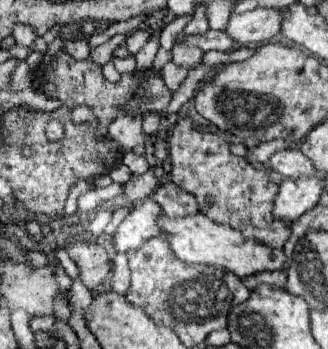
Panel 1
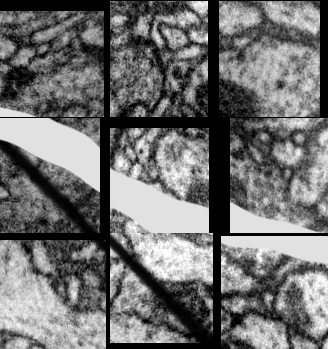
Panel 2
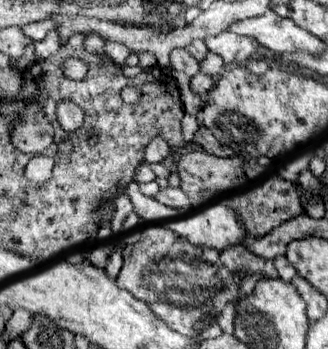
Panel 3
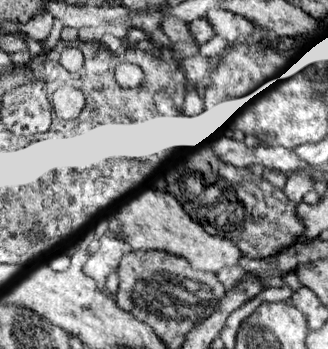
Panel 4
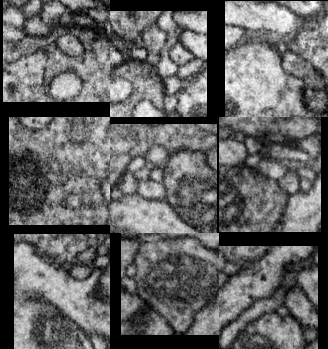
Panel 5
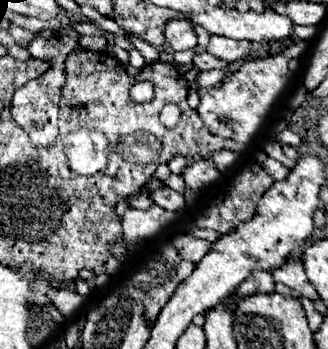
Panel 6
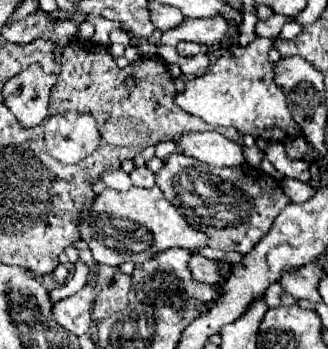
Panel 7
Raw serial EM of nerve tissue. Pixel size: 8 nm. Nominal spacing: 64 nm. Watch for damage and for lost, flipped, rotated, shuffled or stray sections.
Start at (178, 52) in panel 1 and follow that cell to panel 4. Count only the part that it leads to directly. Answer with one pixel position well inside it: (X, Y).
(177, 29)

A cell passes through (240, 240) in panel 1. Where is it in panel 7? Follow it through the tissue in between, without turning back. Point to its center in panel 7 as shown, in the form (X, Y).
(132, 226)

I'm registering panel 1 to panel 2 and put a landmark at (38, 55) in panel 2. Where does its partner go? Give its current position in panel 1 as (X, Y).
(54, 44)

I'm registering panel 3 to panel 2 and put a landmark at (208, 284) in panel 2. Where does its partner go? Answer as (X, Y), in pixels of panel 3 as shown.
(227, 250)

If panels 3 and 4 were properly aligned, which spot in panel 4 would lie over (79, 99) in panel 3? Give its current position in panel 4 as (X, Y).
(76, 85)

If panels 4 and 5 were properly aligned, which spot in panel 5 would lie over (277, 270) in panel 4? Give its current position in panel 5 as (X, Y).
(271, 277)

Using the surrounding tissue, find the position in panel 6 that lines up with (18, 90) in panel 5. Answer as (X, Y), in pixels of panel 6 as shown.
(30, 116)

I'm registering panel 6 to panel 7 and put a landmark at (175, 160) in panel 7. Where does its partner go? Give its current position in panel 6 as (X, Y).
(192, 175)

